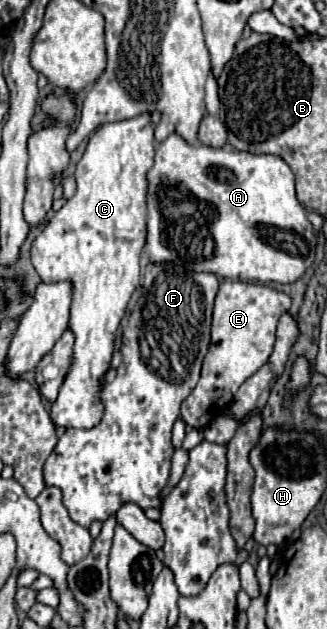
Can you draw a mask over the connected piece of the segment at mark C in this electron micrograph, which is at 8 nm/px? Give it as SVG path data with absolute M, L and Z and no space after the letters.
M144 112L144 114L138 114L134 118L128 118L128 120L120 120L120 122L112 122L112 124L104 124L100 128L94 130L94 134L90 136L88 144L86 144L86 150L80 158L80 162L76 164L76 194L74 198L70 198L56 214L54 218L46 224L46 228L40 232L40 236L32 242L32 264L36 268L36 272L40 274L40 278L44 282L58 282L58 280L70 280L74 284L74 298L72 298L72 308L70 308L70 330L76 334L76 344L74 344L74 356L72 356L72 366L66 374L66 380L60 388L60 394L58 394L58 400L52 404L52 410L50 410L50 418L56 426L64 426L64 428L90 428L90 426L96 426L102 418L102 404L98 400L98 392L100 392L100 384L98 384L98 378L108 370L108 364L110 364L110 358L112 358L112 352L114 352L114 332L126 312L126 304L132 296L132 292L136 290L138 282L140 282L140 254L142 254L142 248L146 244L146 190L148 190L148 172L150 168L154 166L154 124L150 122L150 112Z

